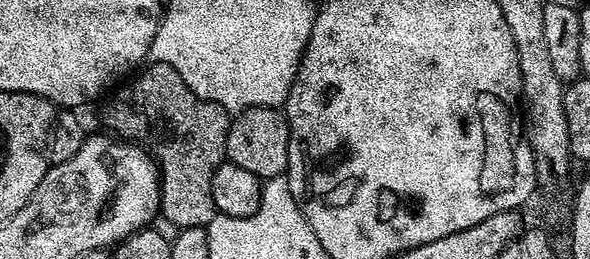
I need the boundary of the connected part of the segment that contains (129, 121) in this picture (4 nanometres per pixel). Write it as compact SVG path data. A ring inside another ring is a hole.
M162 61L146 64L133 79L130 85L123 86L114 95L113 101L106 103L105 110L101 113L101 121L109 128L106 130L110 134L116 135L120 140L140 145L153 158L157 175L161 178L160 216L165 216L173 224L174 230L187 227L205 229L217 213L211 199L211 179L215 179L215 171L226 160L225 144L230 114L221 105L199 99L199 95L195 95L195 91L191 91L191 87L183 83L183 75L179 75L175 67Z

